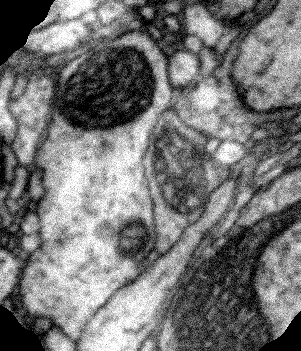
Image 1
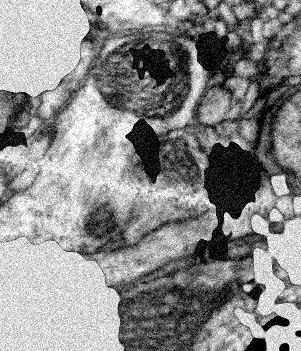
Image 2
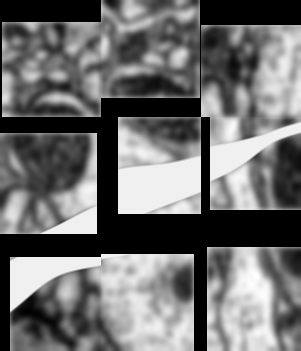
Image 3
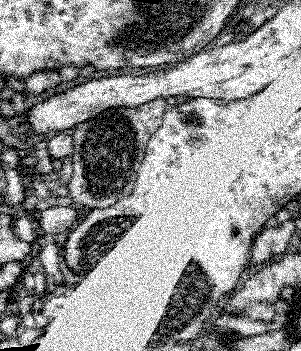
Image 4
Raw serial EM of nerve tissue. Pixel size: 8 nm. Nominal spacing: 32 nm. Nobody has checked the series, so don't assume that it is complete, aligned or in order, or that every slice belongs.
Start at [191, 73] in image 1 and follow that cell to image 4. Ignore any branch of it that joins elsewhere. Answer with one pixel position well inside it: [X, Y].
[56, 219]

